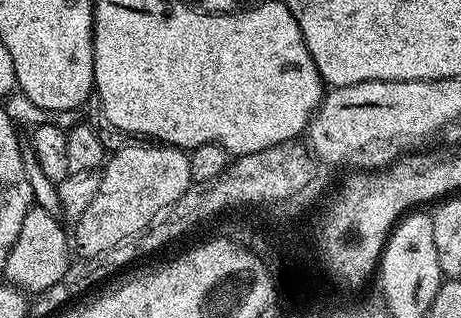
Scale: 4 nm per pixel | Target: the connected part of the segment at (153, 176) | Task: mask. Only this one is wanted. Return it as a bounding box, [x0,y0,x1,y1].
[74,145,192,259]

